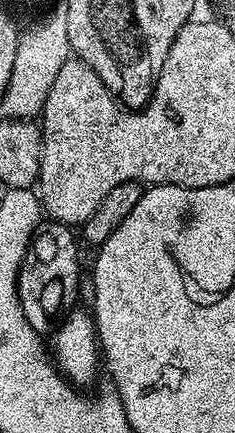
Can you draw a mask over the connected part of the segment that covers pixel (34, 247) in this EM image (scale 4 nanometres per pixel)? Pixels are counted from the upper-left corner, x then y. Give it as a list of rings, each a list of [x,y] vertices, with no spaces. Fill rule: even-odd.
[[[46,220],[33,236],[17,276],[23,315],[27,315],[27,323],[31,323],[33,330],[42,335],[52,334],[74,312],[76,306],[73,304],[77,301],[77,280],[81,277],[81,265],[77,262],[77,241],[73,233],[70,226],[62,225],[60,221]]]

